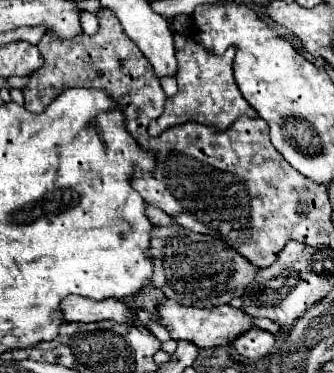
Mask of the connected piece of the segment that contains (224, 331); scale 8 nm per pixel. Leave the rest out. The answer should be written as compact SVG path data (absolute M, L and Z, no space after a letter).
M164 299L158 307L158 315L160 315L160 323L170 331L172 339L176 339L176 341L186 339L186 341L192 341L198 347L232 343L238 335L242 335L244 331L254 327L254 317L250 317L246 311L236 309L232 305L212 307L212 309L196 309L196 307L184 307L176 301Z

